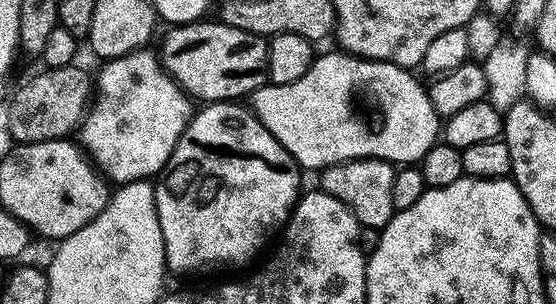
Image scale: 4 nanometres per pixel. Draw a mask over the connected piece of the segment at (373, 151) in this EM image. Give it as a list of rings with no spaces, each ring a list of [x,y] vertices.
[[[337,53],[315,58],[312,69],[292,85],[265,85],[254,95],[252,110],[258,119],[280,141],[280,145],[294,158],[303,172],[325,172],[343,163],[358,159],[379,159],[395,165],[421,164],[425,155],[440,143],[444,131],[443,120],[436,113],[430,92],[413,79],[411,72],[395,63],[376,63],[349,53]]]

